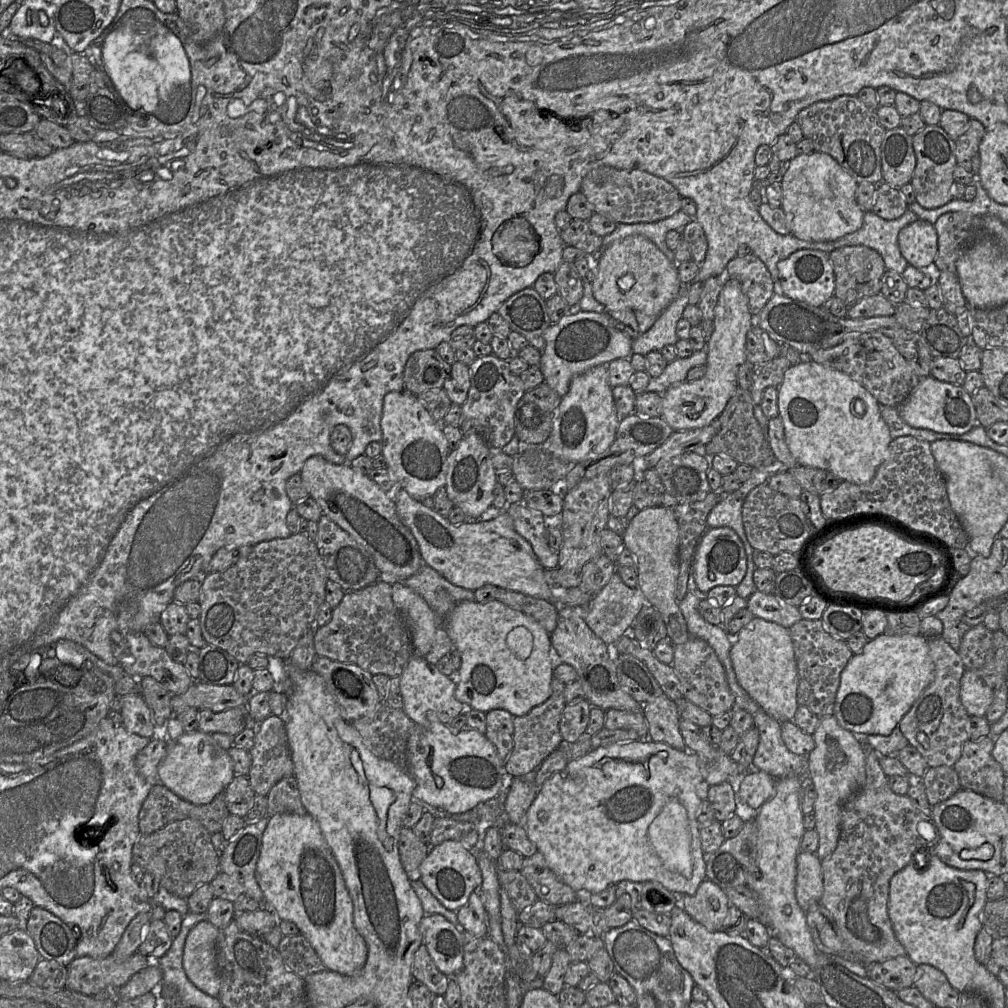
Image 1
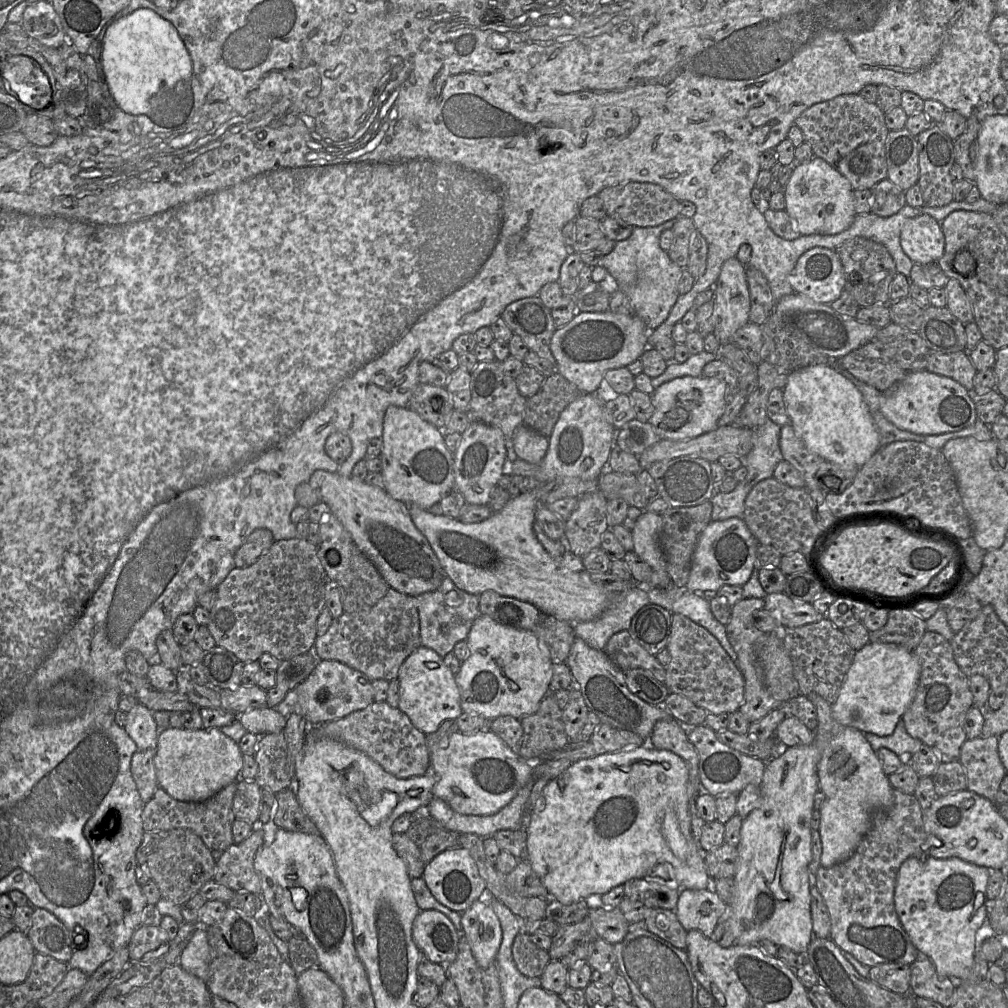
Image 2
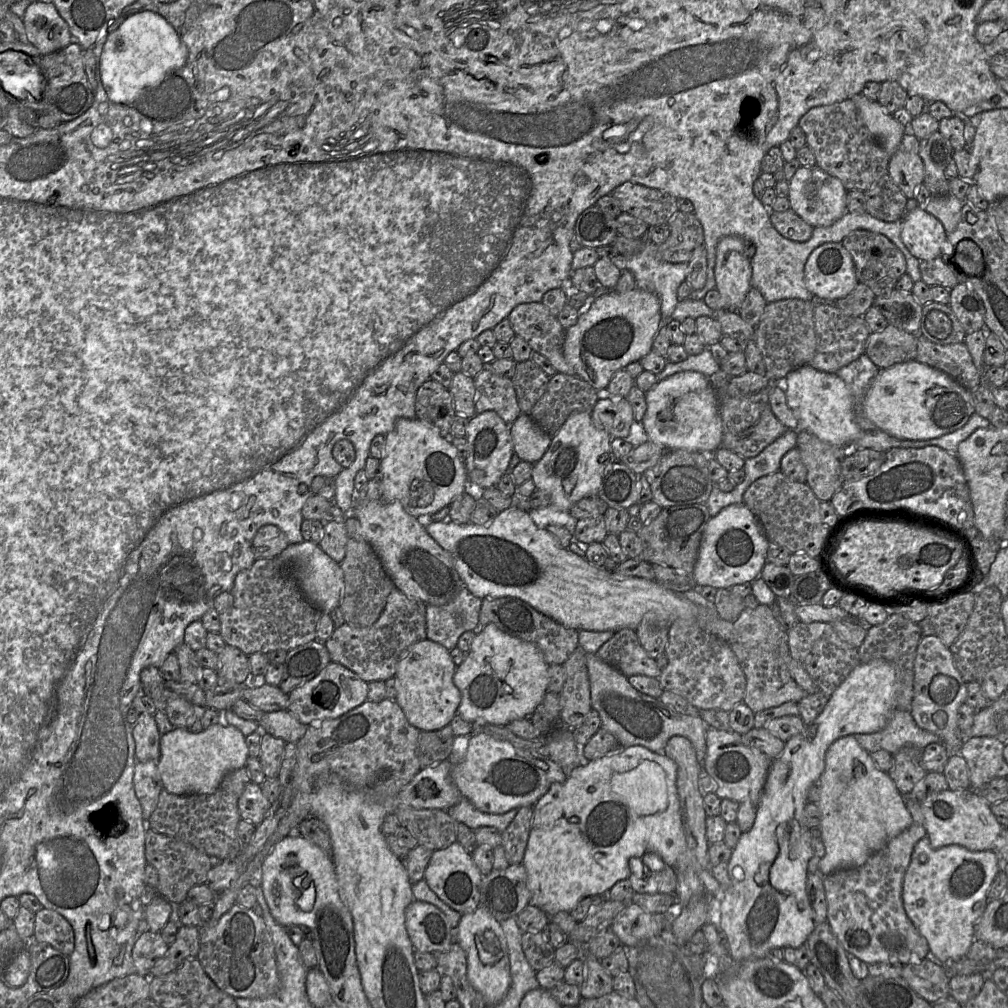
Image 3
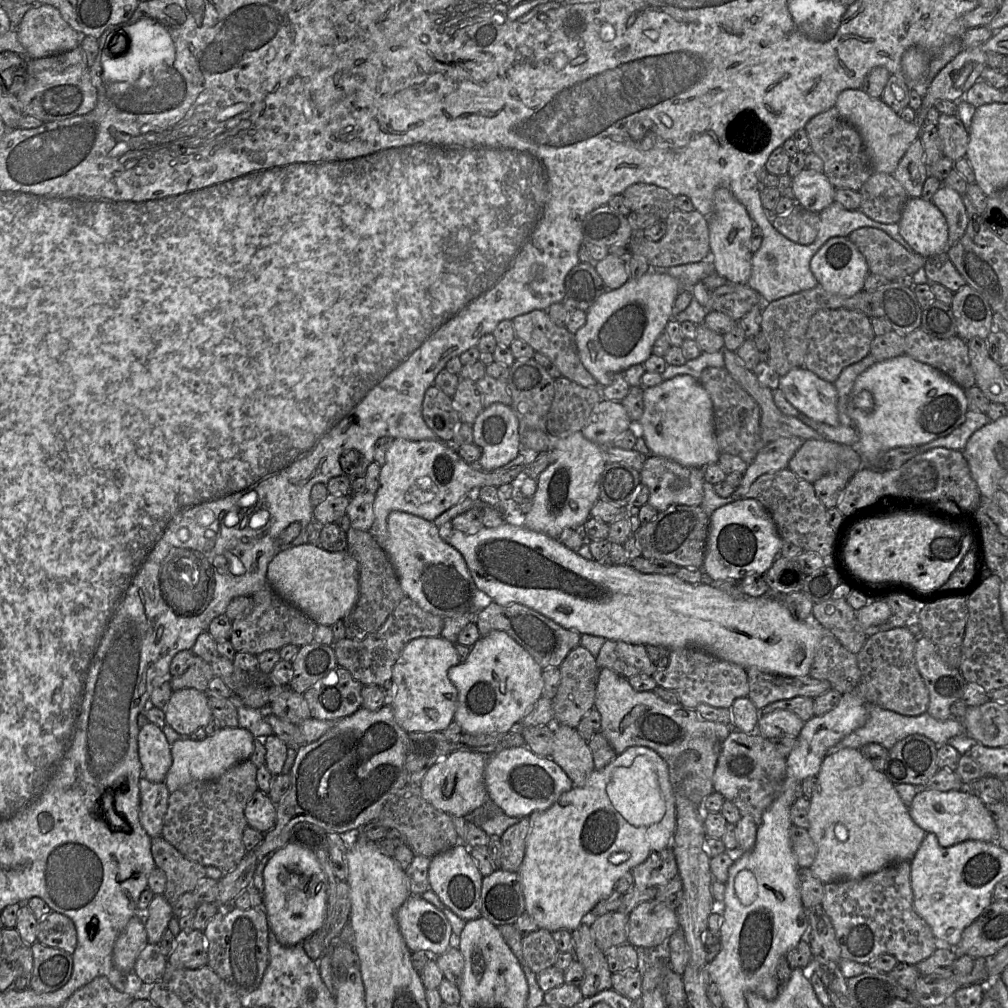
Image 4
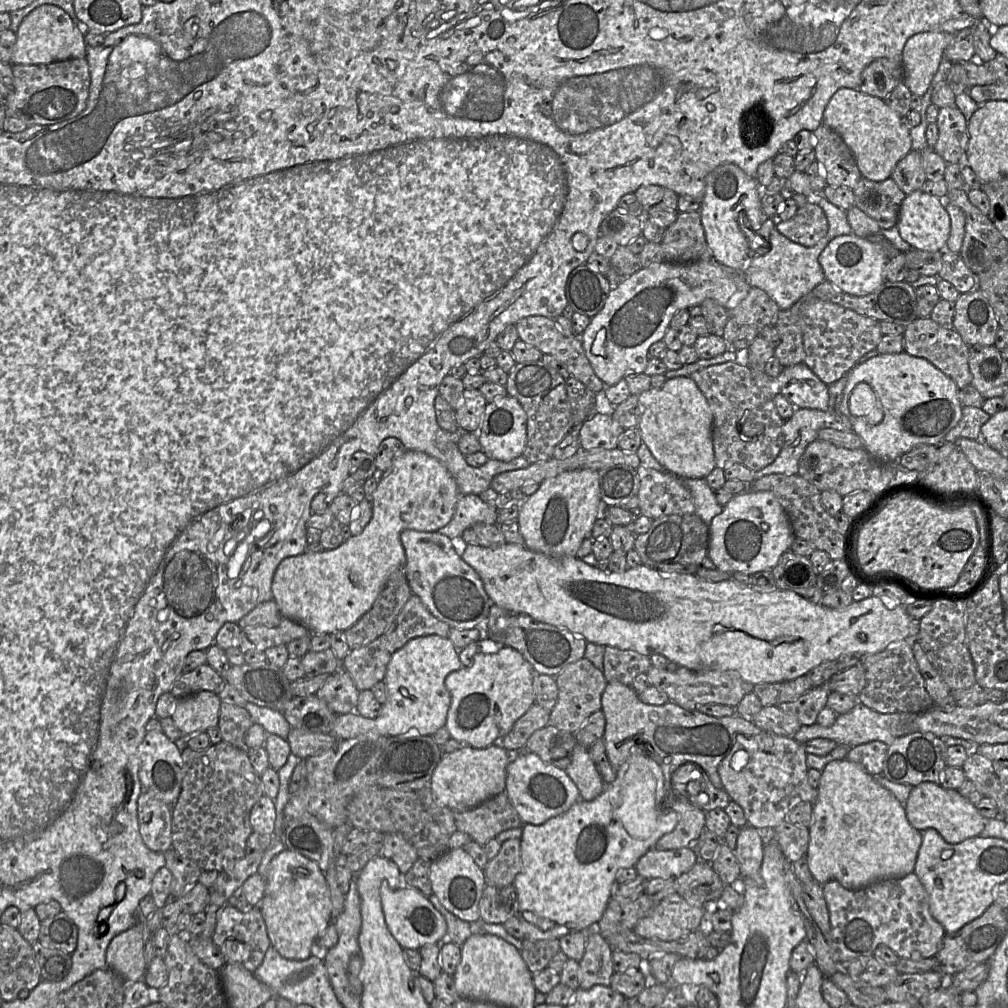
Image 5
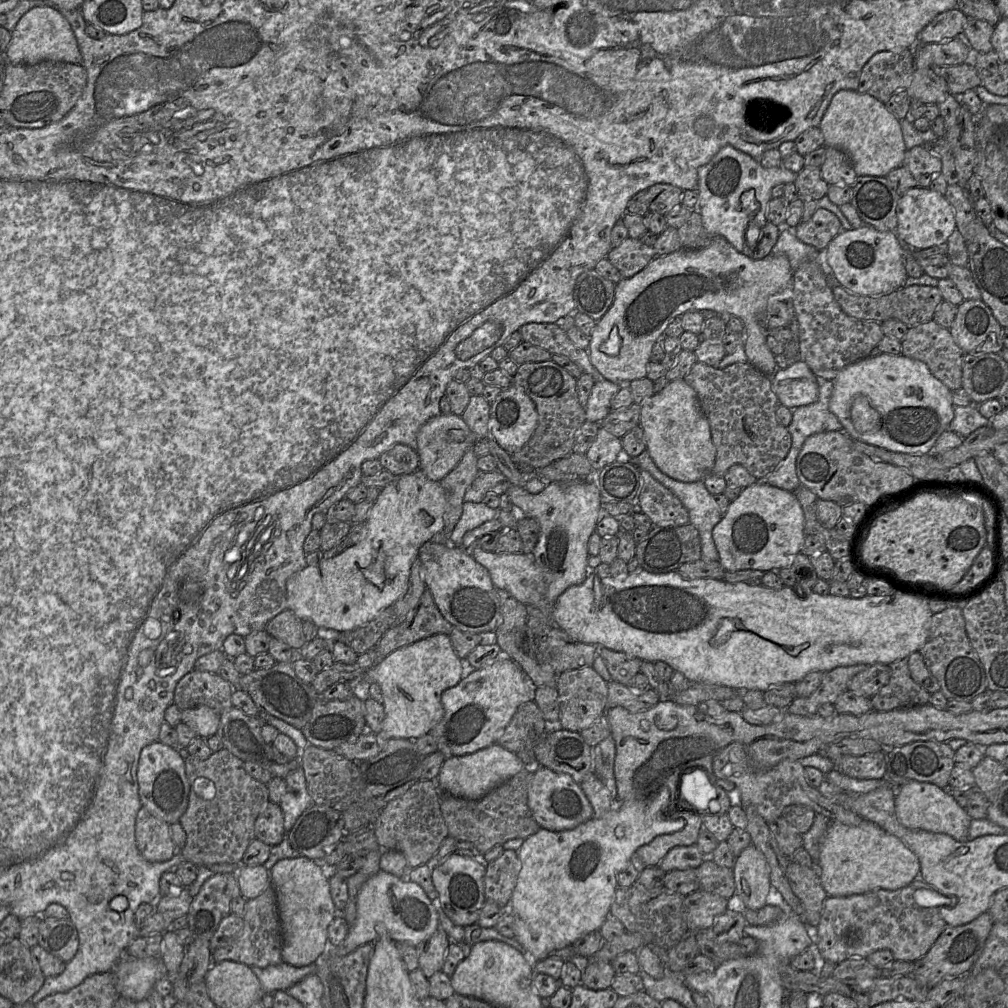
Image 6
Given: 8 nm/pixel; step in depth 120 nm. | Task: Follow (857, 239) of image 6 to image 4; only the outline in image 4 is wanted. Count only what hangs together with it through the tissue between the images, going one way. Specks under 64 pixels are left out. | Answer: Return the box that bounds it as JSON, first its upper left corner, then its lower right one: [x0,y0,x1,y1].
[810,237,870,297]

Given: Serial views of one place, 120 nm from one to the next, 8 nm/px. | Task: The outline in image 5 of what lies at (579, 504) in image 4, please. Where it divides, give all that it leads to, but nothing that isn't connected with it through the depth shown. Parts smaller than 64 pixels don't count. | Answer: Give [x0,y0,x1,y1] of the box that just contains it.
[517,470,601,557]

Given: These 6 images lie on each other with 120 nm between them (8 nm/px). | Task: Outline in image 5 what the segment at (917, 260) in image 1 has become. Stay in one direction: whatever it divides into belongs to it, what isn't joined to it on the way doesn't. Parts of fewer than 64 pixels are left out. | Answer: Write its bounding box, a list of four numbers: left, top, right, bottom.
[897,190,951,252]

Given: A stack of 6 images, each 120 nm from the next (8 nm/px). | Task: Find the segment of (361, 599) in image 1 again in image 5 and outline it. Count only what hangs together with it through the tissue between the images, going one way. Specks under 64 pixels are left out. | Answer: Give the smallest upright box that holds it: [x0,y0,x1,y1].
[341,594,450,691]

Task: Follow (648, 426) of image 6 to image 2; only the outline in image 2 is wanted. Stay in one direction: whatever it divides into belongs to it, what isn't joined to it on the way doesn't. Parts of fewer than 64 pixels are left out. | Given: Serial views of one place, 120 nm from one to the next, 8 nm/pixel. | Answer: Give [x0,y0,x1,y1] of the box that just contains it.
[648,376,727,440]

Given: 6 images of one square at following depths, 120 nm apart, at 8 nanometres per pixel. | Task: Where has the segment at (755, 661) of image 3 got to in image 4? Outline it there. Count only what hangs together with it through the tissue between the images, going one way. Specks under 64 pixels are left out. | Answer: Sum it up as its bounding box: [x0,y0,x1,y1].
[746,667,830,711]

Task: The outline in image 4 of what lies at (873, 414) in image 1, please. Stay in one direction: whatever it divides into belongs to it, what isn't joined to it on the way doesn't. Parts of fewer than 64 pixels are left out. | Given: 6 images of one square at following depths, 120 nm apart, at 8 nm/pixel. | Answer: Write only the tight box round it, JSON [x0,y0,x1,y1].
[779,367,840,427]

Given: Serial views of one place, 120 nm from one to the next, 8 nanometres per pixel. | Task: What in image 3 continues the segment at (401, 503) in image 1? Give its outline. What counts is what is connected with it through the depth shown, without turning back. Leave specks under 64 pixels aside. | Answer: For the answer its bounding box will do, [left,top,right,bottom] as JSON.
[423,415,733,643]

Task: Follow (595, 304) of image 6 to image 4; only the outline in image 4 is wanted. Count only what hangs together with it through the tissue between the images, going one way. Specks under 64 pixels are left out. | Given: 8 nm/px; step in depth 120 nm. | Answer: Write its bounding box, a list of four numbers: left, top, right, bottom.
[565,262,607,311]

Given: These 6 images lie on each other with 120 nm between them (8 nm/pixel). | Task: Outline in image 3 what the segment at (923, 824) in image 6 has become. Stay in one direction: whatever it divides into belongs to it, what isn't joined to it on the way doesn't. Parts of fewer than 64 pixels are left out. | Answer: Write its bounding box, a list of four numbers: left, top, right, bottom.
[920,789,1003,851]

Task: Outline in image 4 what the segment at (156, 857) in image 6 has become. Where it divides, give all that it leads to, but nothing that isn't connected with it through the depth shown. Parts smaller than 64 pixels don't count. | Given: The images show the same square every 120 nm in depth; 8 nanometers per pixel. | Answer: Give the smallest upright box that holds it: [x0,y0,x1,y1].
[139,777,170,838]

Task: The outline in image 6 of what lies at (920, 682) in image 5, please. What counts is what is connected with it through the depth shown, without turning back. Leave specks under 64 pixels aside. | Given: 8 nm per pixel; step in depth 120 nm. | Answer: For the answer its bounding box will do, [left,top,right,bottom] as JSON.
[870,658,931,712]

